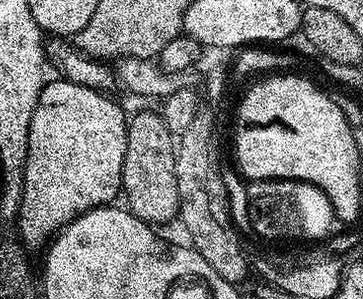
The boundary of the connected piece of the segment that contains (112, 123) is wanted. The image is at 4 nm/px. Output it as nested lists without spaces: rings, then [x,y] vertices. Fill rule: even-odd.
[[[56,77],[56,80],[45,82],[42,93],[38,97],[38,109],[34,109],[34,117],[30,120],[30,149],[26,153],[26,177],[24,178],[24,188],[22,189],[22,205],[20,206],[20,214],[17,216],[16,225],[20,229],[19,242],[25,248],[31,247],[43,248],[45,243],[51,238],[59,234],[61,228],[67,223],[72,223],[82,213],[94,210],[95,207],[107,207],[117,202],[118,196],[121,194],[122,188],[122,161],[126,157],[126,137],[128,136],[128,119],[124,111],[118,104],[112,100],[103,91],[95,91],[86,85],[74,85],[70,80],[63,77]]]

